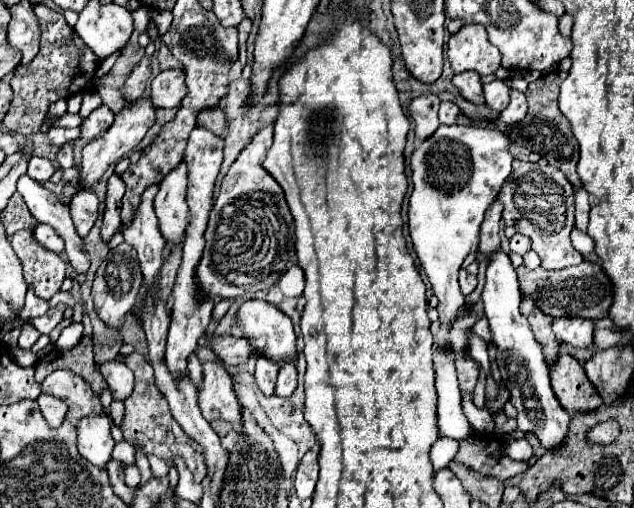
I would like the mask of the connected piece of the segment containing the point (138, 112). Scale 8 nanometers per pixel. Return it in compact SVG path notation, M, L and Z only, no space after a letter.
M138 99L134 103L126 103L124 109L120 113L116 113L114 117L114 123L112 127L102 133L100 137L96 137L94 141L90 141L84 149L82 149L82 183L76 183L76 185L66 185L64 187L64 197L66 199L72 199L74 193L78 189L82 189L82 185L86 187L94 187L98 183L98 179L104 175L104 171L116 163L118 159L126 157L134 147L138 147L138 143L144 139L146 131L154 125L156 121L156 107L150 103L150 99Z

